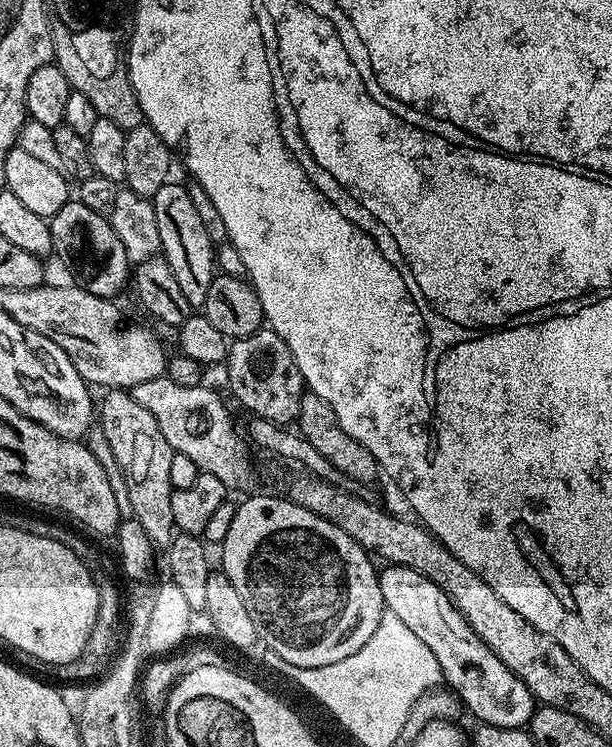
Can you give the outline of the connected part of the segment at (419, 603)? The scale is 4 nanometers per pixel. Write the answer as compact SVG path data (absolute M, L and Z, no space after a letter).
M388 564L379 569L380 589L387 611L398 614L426 646L438 658L443 683L460 697L460 703L469 708L480 724L499 728L524 728L538 707L538 701L530 694L518 677L504 665L474 634L470 622L450 602L450 598L430 578L418 574L418 570L404 568L401 564Z

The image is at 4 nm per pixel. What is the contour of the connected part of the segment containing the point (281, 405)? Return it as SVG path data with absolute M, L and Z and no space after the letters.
M261 326L258 331L249 336L233 339L228 346L228 388L236 395L236 400L244 408L252 411L257 420L269 420L275 424L291 425L299 417L300 403L306 391L306 385L298 366L294 362L294 354L290 354L290 346L278 338L278 334L267 326Z

